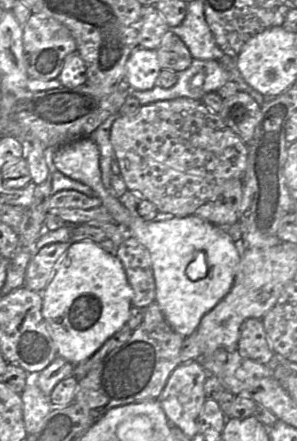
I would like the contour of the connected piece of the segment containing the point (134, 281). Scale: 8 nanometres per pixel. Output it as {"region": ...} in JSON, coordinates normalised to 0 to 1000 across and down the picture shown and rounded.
{"region":[[[431,533],[391,569],[451,660],[448,694],[488,698],[522,685],[525,651],[498,567],[461,540]]]}

